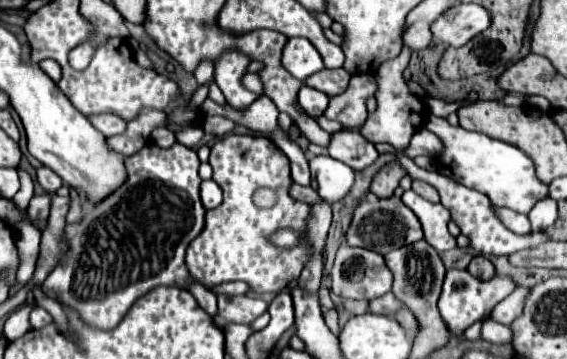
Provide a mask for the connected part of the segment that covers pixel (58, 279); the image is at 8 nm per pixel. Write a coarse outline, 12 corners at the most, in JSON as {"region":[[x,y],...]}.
{"region":[[151,143],[41,285],[95,329],[195,283],[197,153]]}

